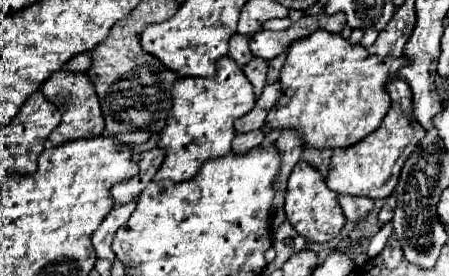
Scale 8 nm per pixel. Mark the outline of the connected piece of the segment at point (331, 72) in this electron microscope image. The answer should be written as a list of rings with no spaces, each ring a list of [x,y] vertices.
[[[318,30],[316,34],[298,40],[290,46],[286,64],[280,74],[280,86],[284,90],[286,106],[276,106],[266,116],[266,126],[262,128],[264,134],[270,134],[272,130],[298,130],[298,136],[304,140],[310,148],[350,148],[372,130],[376,130],[382,124],[382,118],[390,110],[390,96],[386,94],[386,82],[398,70],[406,66],[406,58],[376,58],[372,54],[366,54],[366,48],[352,46],[348,40],[344,40],[340,34],[330,34],[324,30]]]

